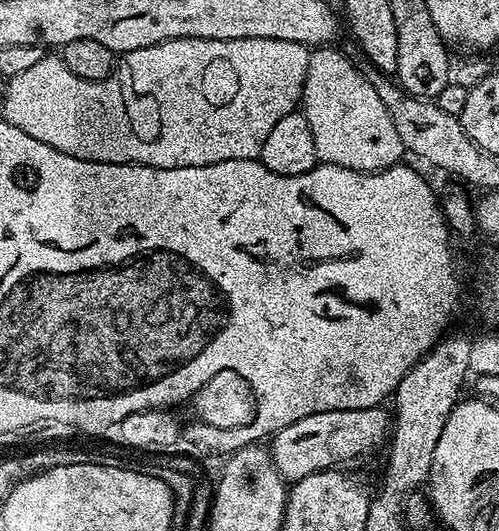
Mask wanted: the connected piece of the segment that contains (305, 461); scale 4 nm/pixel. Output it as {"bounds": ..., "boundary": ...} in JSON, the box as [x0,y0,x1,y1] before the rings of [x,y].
{"bounds":[270,405,393,482],"boundary":[[[375,405],[365,409],[335,409],[322,411],[314,415],[306,415],[306,419],[298,419],[298,423],[290,423],[290,427],[282,427],[270,438],[272,462],[285,482],[306,479],[306,475],[324,473],[328,469],[343,466],[343,461],[352,461],[363,453],[372,453],[380,444],[389,440],[393,431],[393,414],[387,408]]]}

